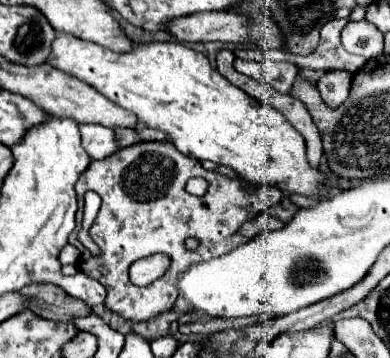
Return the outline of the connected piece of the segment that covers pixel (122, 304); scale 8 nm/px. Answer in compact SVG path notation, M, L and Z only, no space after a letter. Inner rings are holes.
M166 140L138 142L116 150L104 160L90 162L88 170L84 170L76 184L80 206L76 212L78 226L82 226L84 194L88 190L94 190L102 198L100 212L90 228L90 238L98 244L100 256L90 254L90 250L78 240L78 234L70 234L70 244L74 244L80 250L80 270L106 286L108 296L104 304L110 310L122 314L126 320L150 320L160 312L170 310L178 296L174 288L178 274L182 274L188 266L210 258L208 248L186 250L184 240L188 236L198 238L202 246L216 244L228 238L230 234L238 232L246 220L252 220L260 212L266 212L270 206L278 204L284 196L282 190L266 184L262 184L258 192L246 194L242 190L240 180L232 180L218 172L204 170L198 160L180 154ZM196 176L208 182L208 190L204 196L192 196L184 190L186 182ZM156 252L168 254L172 258L170 268L162 278L158 278L150 286L134 286L128 278L130 264L138 258Z

